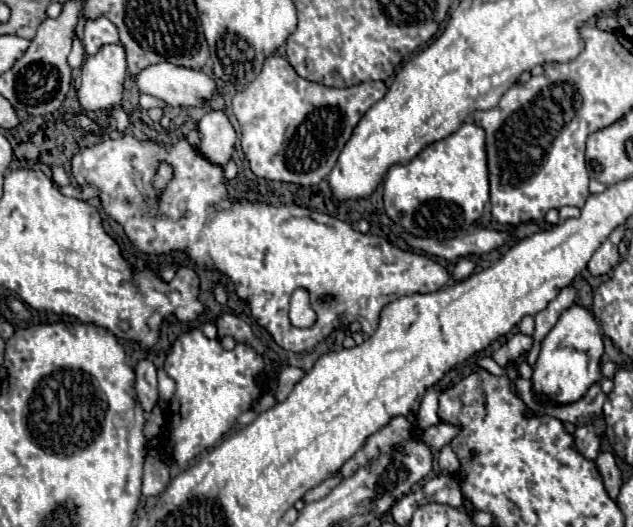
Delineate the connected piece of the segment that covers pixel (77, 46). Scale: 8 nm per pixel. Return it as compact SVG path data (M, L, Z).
M77 36L73 38L72 49L68 57L68 63L72 69L81 68L85 60L85 51Z

